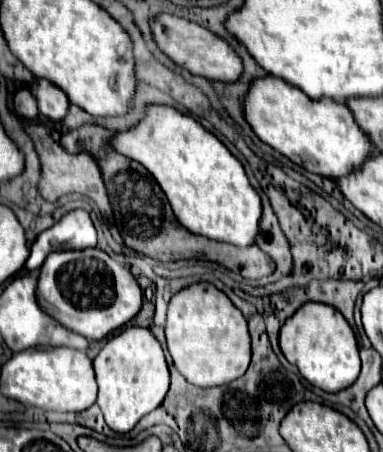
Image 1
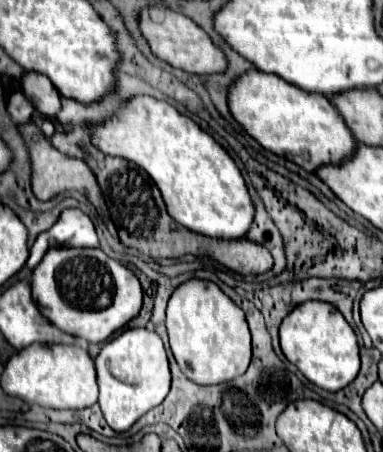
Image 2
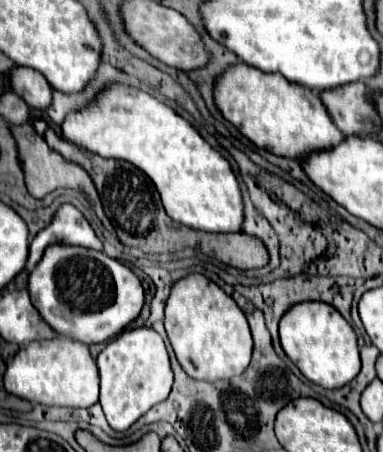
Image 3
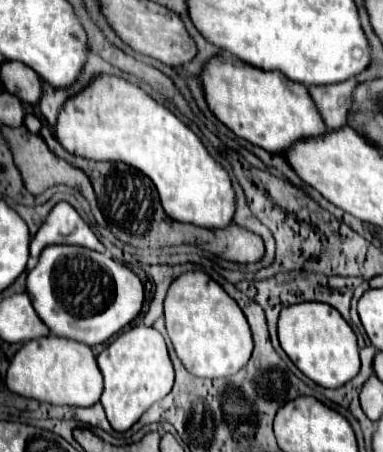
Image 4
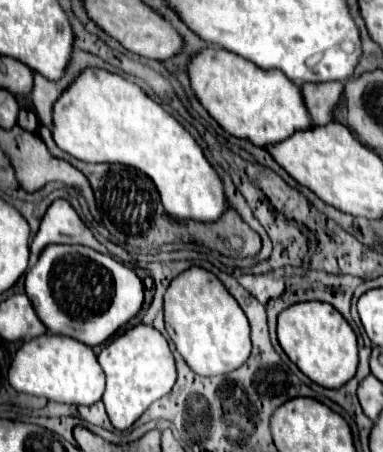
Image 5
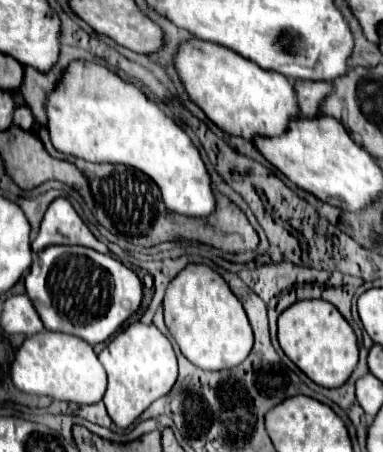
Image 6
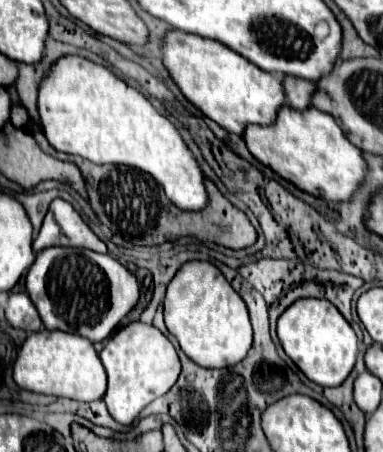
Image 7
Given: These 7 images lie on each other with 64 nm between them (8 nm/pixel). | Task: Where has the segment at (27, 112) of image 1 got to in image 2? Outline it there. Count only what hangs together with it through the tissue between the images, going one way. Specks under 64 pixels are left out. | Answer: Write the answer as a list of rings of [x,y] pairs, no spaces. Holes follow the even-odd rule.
[[[12,92],[6,100],[6,110],[12,116],[12,122],[16,122],[20,126],[20,124],[26,124],[30,120],[34,106],[30,104],[30,100],[22,92]]]

